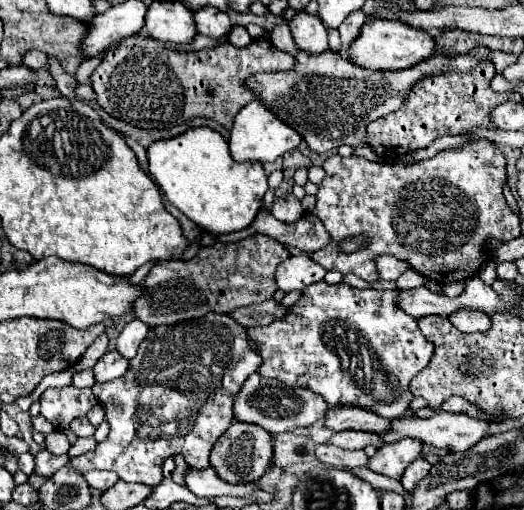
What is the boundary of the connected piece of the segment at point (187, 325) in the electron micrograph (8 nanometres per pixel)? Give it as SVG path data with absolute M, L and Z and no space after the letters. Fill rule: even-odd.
M210 312L198 320L186 320L172 326L156 326L150 330L150 336L140 344L138 354L130 360L130 368L124 376L94 384L94 396L104 402L104 418L110 424L110 434L100 442L94 452L70 458L70 466L88 474L90 470L114 470L124 482L138 482L146 486L156 486L162 482L162 464L174 454L182 454L190 468L208 468L208 456L214 442L234 420L234 396L238 388L248 380L250 374L262 364L254 344L246 336L246 326L238 324L230 314ZM150 418L158 420L158 426L150 426ZM166 424L178 424L174 436L166 436Z

